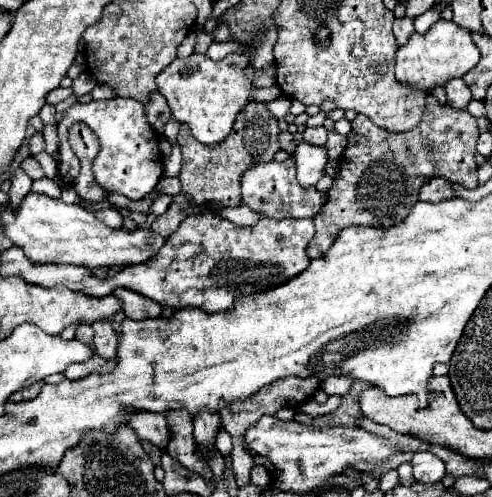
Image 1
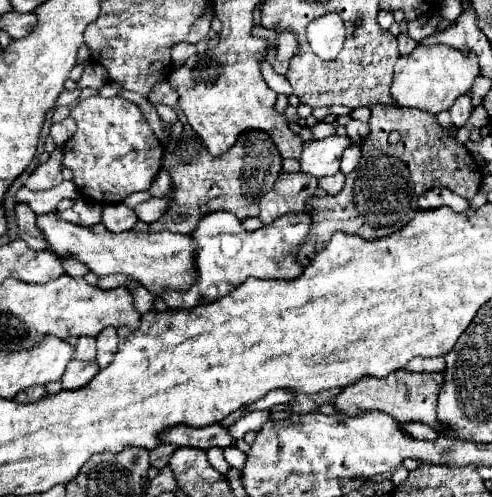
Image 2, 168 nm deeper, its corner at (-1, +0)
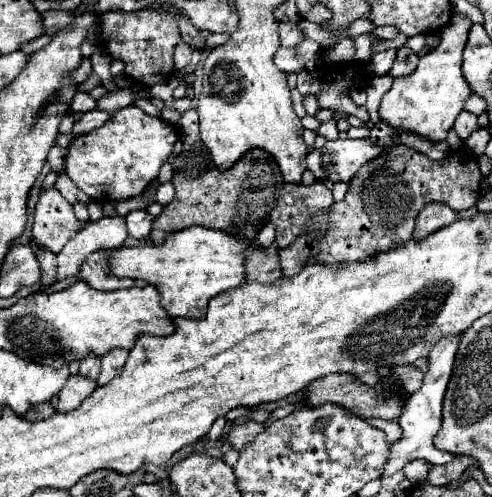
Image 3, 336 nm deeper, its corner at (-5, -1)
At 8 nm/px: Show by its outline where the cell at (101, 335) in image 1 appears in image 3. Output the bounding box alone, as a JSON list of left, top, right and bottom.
[98,349,128,385]

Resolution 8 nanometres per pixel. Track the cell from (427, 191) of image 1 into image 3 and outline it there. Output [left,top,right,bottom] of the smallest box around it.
[412,203,456,241]

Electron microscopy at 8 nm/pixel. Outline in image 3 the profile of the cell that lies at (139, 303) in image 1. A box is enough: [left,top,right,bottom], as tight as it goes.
[78,251,134,291]

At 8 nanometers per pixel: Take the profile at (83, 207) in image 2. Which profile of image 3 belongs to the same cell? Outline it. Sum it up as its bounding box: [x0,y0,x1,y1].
[32,187,84,253]

